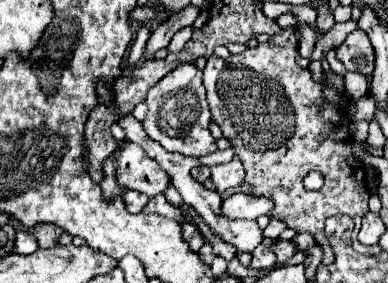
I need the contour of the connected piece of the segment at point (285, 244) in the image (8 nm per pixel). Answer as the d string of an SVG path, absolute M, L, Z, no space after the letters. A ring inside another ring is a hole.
M278 240L276 244L274 244L274 254L276 254L276 260L278 262L286 262L288 258L292 258L294 254L296 254L296 250L298 250L298 246L292 242L292 240Z

